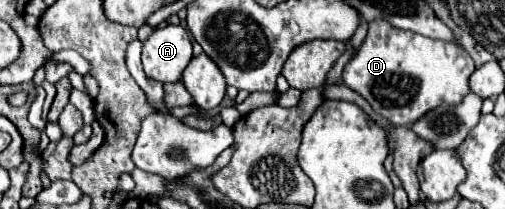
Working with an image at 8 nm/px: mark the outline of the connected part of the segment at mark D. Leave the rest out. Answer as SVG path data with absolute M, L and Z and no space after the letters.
M375 19L373 23L369 23L369 33L367 33L365 41L361 43L359 51L345 65L343 81L353 91L357 91L361 97L365 97L369 101L369 105L373 107L373 111L379 113L381 117L385 117L389 123L411 125L411 123L419 121L425 113L429 113L441 105L451 105L451 107L459 105L463 101L463 97L469 93L467 83L469 83L469 75L473 71L475 71L473 59L469 57L469 53L463 47L459 47L455 43L429 39L429 37L423 37L413 31L397 29L385 19Z

